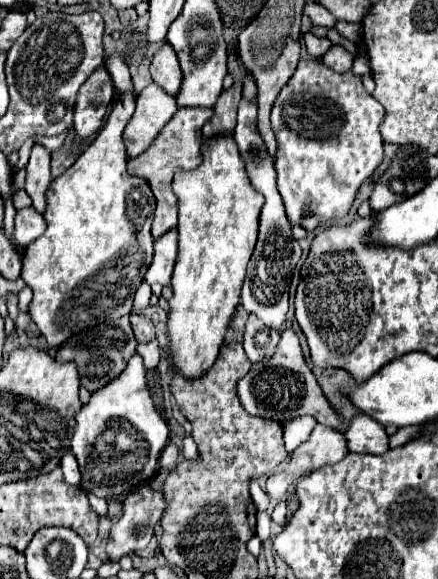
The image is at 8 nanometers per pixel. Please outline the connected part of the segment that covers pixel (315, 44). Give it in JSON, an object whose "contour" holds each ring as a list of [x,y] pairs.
{"contour":[[[310,31],[304,33],[304,43],[306,43],[308,53],[310,53],[314,59],[320,59],[320,57],[330,49],[330,39],[320,39],[320,37],[312,35]]]}

